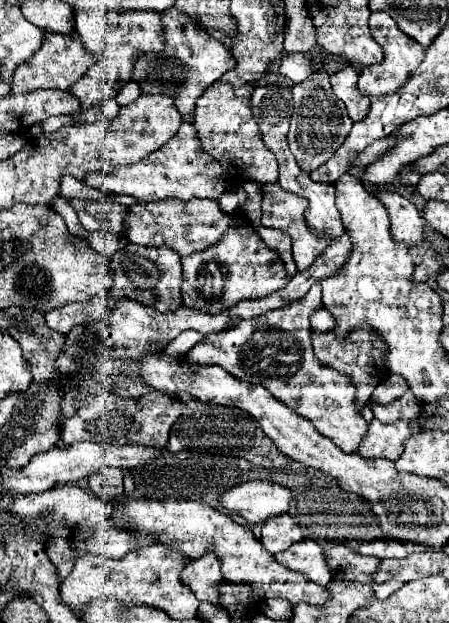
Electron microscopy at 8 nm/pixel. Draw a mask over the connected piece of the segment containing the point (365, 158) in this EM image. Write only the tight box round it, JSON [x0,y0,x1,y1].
[355,135,395,167]

